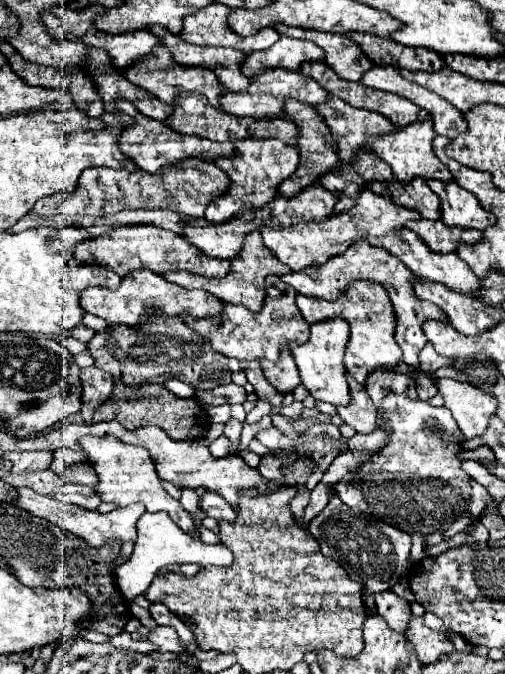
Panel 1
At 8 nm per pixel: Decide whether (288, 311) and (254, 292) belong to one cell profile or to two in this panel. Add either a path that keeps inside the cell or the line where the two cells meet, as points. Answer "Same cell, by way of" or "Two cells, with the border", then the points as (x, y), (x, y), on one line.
Two cells, with the border (223, 303), (229, 302), (246, 306), (253, 313), (258, 313), (264, 303), (265, 281), (267, 277), (269, 275), (278, 275), (280, 277)

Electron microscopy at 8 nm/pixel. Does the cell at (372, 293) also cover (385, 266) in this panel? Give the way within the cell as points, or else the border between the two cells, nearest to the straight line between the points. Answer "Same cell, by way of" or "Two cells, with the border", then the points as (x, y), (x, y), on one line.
Two cells, with the border (299, 297), (335, 300), (356, 280), (367, 280), (381, 284), (389, 292), (389, 297), (395, 311), (396, 327), (394, 338), (402, 349), (402, 360)

